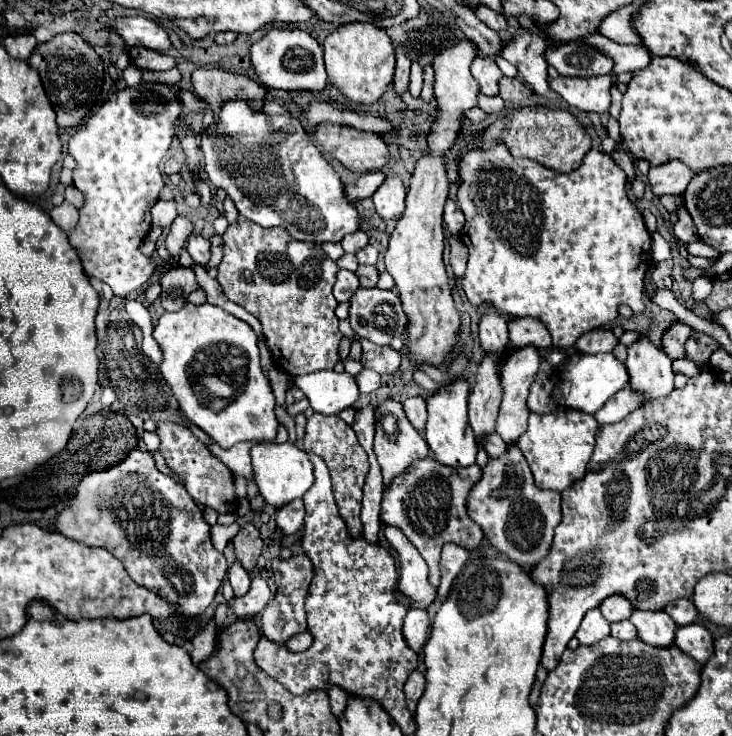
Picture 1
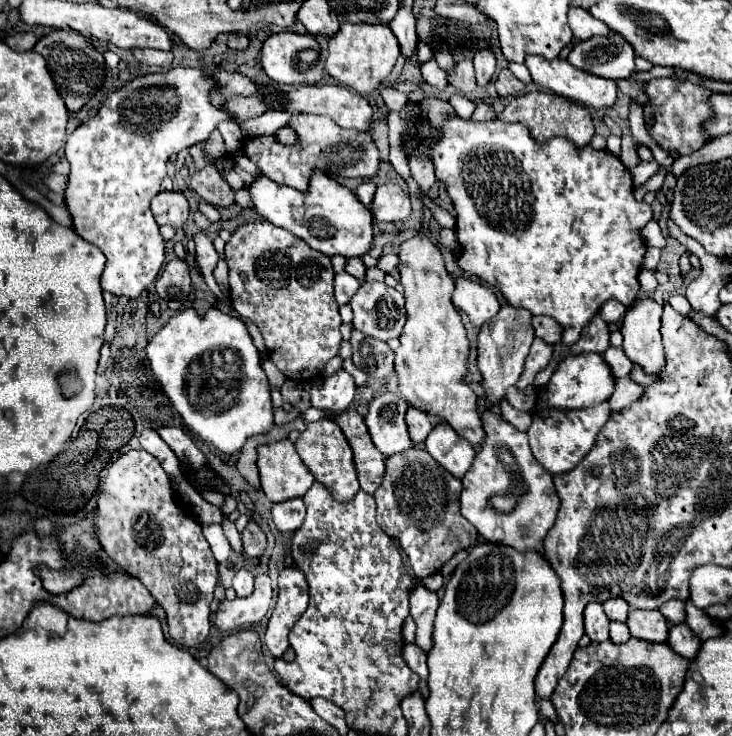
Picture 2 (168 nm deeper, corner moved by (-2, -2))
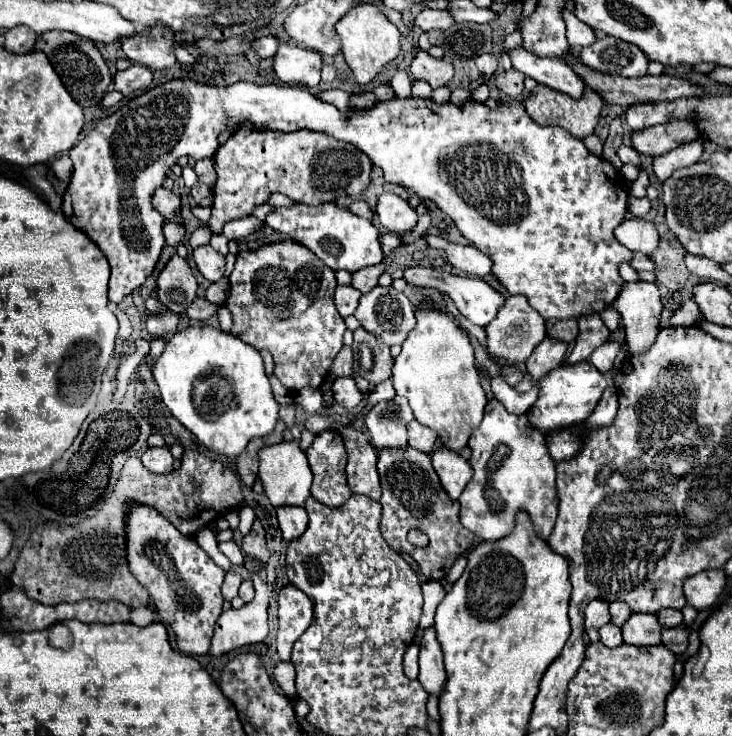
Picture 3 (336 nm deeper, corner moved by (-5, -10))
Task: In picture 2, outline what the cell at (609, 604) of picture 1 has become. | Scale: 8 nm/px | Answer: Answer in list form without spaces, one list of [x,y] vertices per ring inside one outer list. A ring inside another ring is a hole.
[[[614,597],[614,599],[608,599],[608,601],[602,603],[602,605],[604,605],[604,613],[608,615],[608,619],[612,619],[612,621],[622,621],[622,623],[628,619],[630,605],[628,605],[624,599]]]

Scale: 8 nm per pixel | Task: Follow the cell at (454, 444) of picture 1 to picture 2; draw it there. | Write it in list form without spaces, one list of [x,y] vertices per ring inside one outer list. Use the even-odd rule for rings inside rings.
[[[438,423],[430,431],[426,439],[426,451],[454,477],[464,477],[476,457],[470,441],[460,437],[448,423]]]

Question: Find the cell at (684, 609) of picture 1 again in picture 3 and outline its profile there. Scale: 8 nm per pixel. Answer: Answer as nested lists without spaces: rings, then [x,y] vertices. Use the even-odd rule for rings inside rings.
[[[661,609],[657,613],[657,619],[659,619],[661,627],[679,627],[683,623],[683,615],[677,609]]]

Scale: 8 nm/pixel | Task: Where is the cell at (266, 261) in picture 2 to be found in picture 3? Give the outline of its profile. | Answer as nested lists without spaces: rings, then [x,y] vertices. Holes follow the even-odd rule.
[[[281,241],[263,245],[257,251],[237,255],[233,273],[229,275],[229,295],[225,307],[233,315],[231,335],[255,349],[267,349],[275,361],[275,377],[289,393],[297,393],[303,387],[319,387],[327,379],[327,371],[339,349],[343,347],[345,321],[337,313],[333,303],[333,291],[337,287],[335,273],[307,247],[293,241]]]

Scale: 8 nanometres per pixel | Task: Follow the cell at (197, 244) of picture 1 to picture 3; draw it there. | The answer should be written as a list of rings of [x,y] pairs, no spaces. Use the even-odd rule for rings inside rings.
[[[201,245],[193,249],[193,257],[201,275],[209,281],[219,281],[225,273],[225,257],[217,253],[211,245]]]

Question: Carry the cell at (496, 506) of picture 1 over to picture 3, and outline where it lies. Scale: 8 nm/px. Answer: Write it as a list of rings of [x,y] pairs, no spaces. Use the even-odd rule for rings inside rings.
[[[491,399],[481,425],[471,433],[467,445],[471,449],[469,463],[473,467],[473,479],[459,497],[461,525],[473,531],[481,541],[497,541],[511,531],[515,513],[523,509],[533,517],[537,535],[547,539],[557,519],[559,499],[555,465],[549,457],[545,435],[527,421],[527,415],[511,415],[497,399]]]

